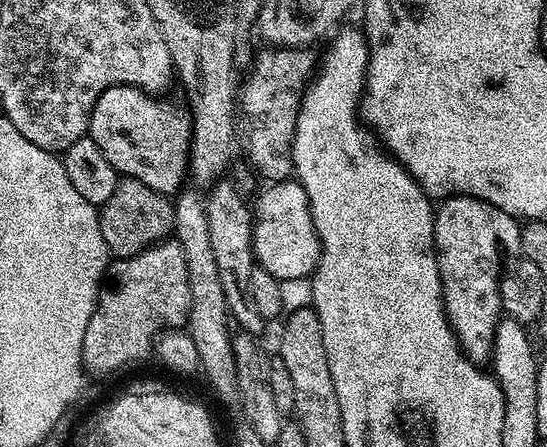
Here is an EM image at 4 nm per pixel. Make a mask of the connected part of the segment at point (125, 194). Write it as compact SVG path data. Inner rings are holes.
M122 177L112 199L100 207L98 215L104 243L115 258L134 257L160 241L167 240L174 232L174 207L171 198L152 191L144 183L131 177Z

